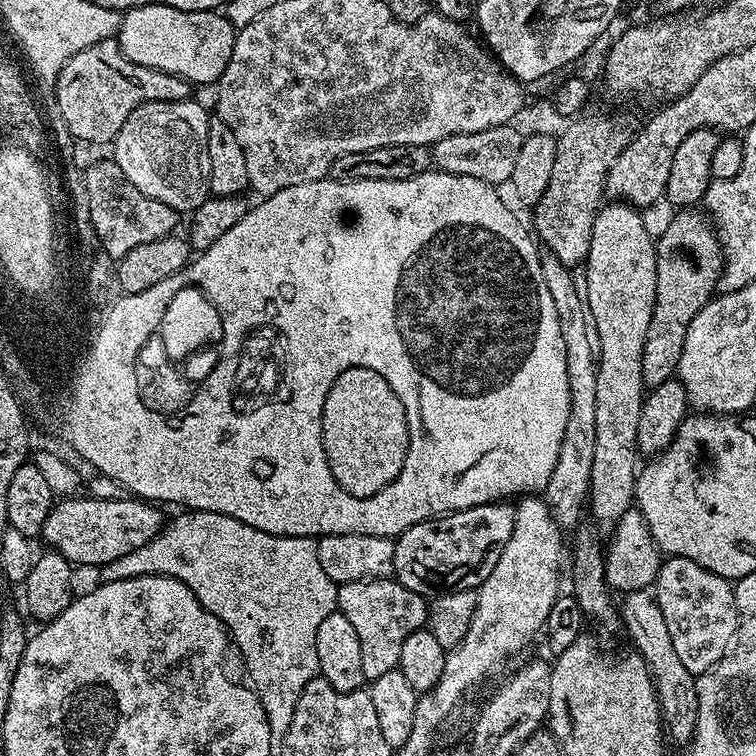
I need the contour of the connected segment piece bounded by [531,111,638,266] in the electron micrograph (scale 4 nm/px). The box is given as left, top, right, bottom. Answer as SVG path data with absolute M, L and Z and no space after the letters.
M590 112L575 117L569 123L572 125L564 133L559 133L554 150L554 171L550 173L546 194L542 194L542 198L531 209L531 227L534 229L535 239L547 251L555 254L563 264L569 266L583 265L584 259L587 258L590 250L590 230L606 196L604 178L608 174L608 168L614 166L618 154L626 150L626 146L638 131L638 123L636 124L635 118L628 112L616 112L613 116L607 116L604 112Z

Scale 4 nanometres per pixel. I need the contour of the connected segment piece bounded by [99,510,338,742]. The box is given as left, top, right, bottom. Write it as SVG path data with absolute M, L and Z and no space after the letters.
M184 510L181 513L181 516L176 516L173 520L171 517L167 521L166 527L153 540L146 542L146 546L138 546L138 550L130 550L130 554L122 554L122 558L103 565L99 569L99 579L105 581L125 580L126 578L138 578L139 576L169 576L170 578L178 578L178 582L190 586L194 598L198 598L198 602L205 610L214 614L224 623L224 627L228 629L235 647L236 644L240 647L240 656L244 659L245 666L248 667L249 678L252 679L250 681L251 687L260 696L262 706L266 710L266 718L270 722L270 734L273 741L279 742L283 740L286 730L290 730L290 718L294 718L294 706L298 706L298 698L302 694L302 690L306 690L306 686L311 680L317 679L320 670L318 666L318 646L316 645L318 626L322 626L322 621L331 612L337 611L336 590L338 586L330 578L326 578L326 570L322 570L322 562L318 562L316 540L311 536L266 534L262 530L254 530L254 526L246 526L246 522L238 522L238 518L230 518L226 514L218 514L217 512Z

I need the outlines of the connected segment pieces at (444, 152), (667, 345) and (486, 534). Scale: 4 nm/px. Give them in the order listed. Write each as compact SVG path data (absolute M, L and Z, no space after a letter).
M515 123L503 124L470 134L454 134L450 138L442 138L437 144L431 145L432 163L439 171L455 176L478 178L493 186L507 185L514 174L514 165L525 138L525 133L519 132L516 127Z
M680 210L675 215L664 233L655 237L654 314L650 314L650 330L646 330L646 346L642 346L642 382L648 390L677 375L682 346L686 346L686 330L690 330L690 322L698 318L698 310L713 299L724 268L724 252L707 215L700 210Z
M497 502L449 512L410 526L395 537L392 567L395 579L406 590L414 590L425 598L479 589L490 578L490 570L498 566L498 558L502 558L502 550L506 550L506 542L514 534L515 521L515 507L508 502Z

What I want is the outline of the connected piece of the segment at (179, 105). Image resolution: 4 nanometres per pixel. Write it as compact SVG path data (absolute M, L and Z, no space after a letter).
M196 98L174 102L146 102L135 108L118 130L111 155L142 194L166 202L177 214L191 214L209 198L210 150L208 113Z

